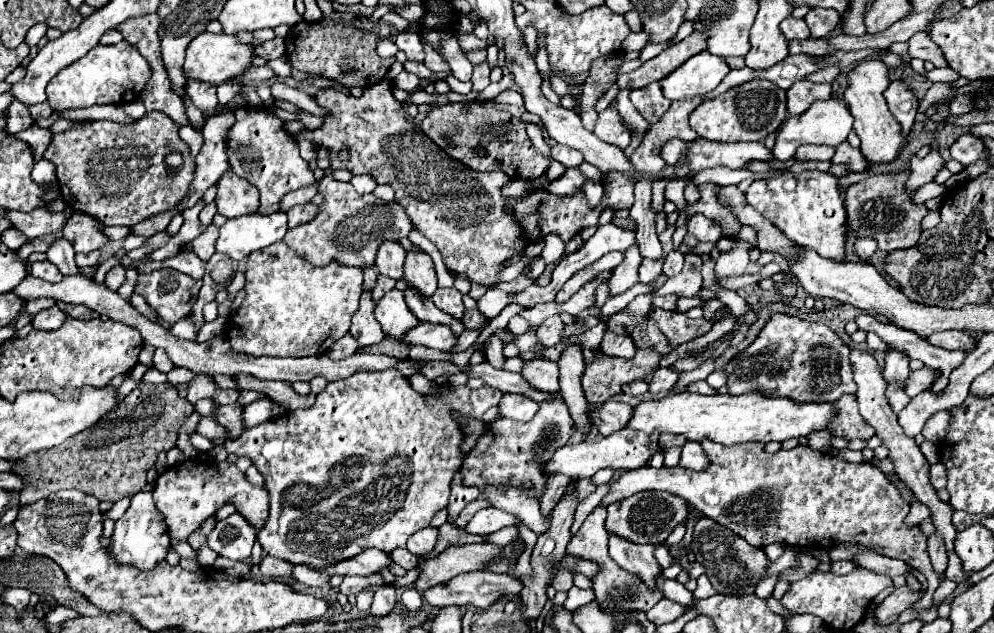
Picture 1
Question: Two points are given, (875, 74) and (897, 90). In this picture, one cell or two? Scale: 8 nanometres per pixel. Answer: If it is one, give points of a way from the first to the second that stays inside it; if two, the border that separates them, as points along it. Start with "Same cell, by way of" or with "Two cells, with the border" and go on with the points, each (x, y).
Two cells, with the border (891, 80), (888, 83), (887, 89), (883, 92), (883, 96), (886, 99), (890, 112), (897, 119), (897, 122), (901, 124), (902, 133), (906, 136)

